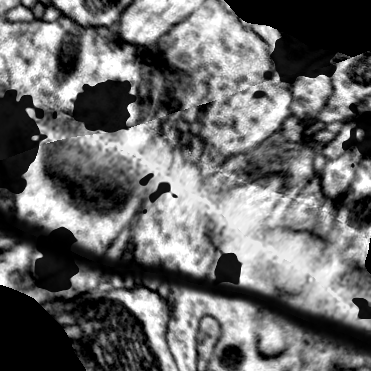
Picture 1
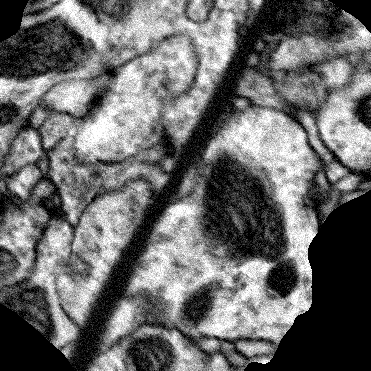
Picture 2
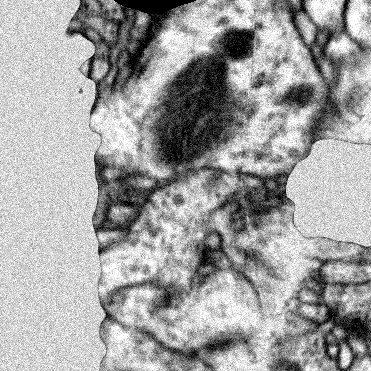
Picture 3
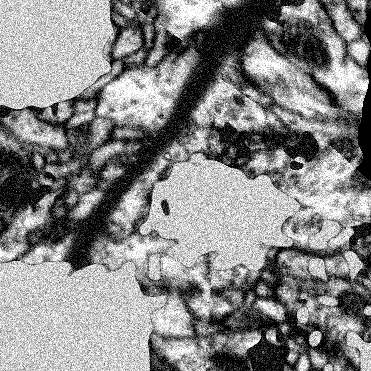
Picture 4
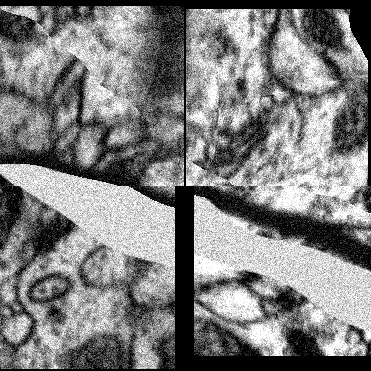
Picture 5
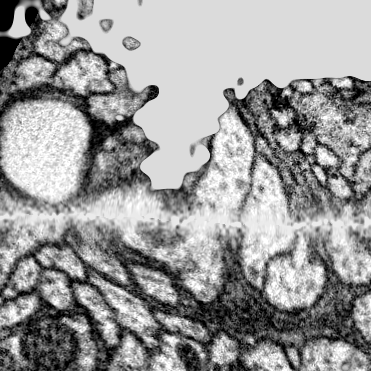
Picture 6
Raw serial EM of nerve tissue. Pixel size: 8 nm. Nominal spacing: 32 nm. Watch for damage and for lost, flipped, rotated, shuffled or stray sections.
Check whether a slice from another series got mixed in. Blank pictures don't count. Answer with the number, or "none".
6

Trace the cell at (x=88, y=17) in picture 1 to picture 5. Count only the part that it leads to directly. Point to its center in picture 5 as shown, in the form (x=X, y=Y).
(x=307, y=170)

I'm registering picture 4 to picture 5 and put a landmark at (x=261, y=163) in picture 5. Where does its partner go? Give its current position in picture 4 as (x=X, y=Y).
(x=268, y=169)

